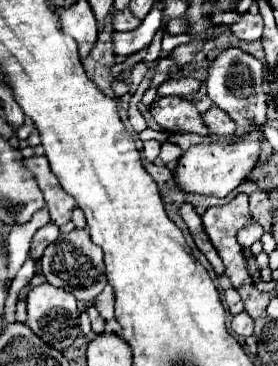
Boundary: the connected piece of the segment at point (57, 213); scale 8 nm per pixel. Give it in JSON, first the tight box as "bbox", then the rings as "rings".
{"bbox":[26,150,76,226],"rings":[[[36,150],[36,156],[26,160],[26,168],[34,174],[34,178],[36,178],[38,186],[40,186],[40,190],[44,194],[44,200],[46,200],[46,204],[50,208],[52,222],[58,224],[58,226],[66,224],[72,218],[72,210],[76,208],[76,202],[60,186],[56,174],[48,166],[48,160],[46,160],[44,152]]]}

